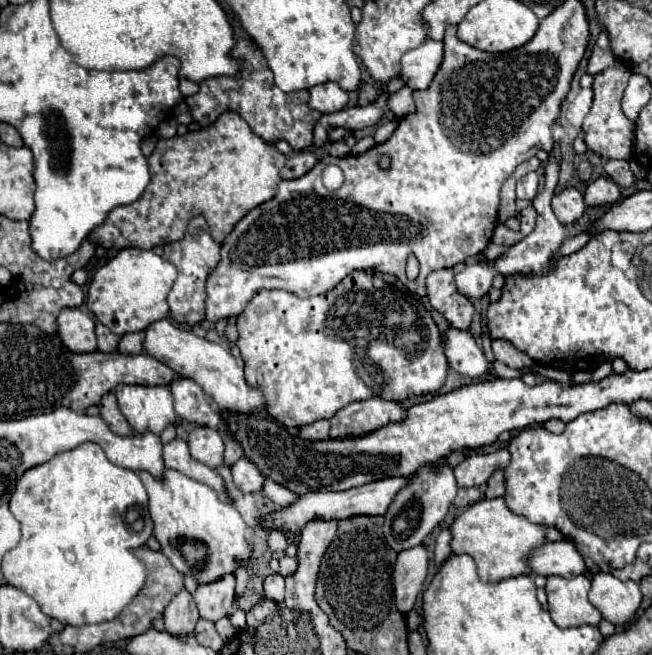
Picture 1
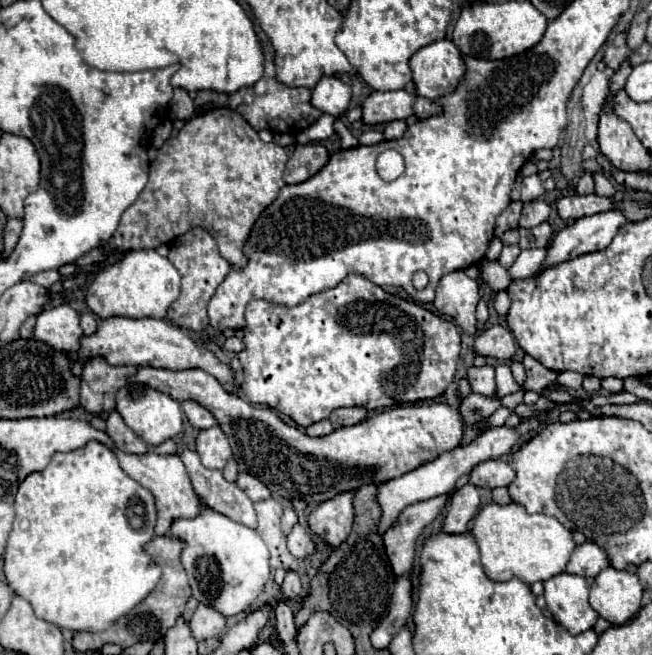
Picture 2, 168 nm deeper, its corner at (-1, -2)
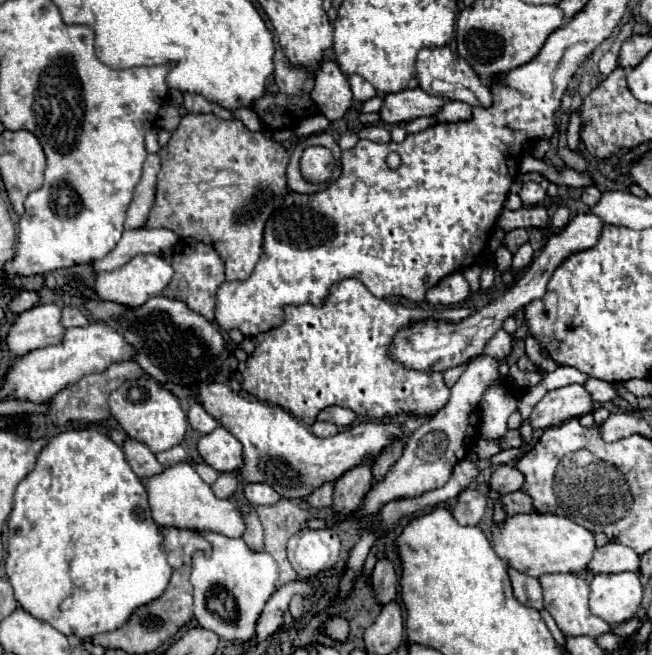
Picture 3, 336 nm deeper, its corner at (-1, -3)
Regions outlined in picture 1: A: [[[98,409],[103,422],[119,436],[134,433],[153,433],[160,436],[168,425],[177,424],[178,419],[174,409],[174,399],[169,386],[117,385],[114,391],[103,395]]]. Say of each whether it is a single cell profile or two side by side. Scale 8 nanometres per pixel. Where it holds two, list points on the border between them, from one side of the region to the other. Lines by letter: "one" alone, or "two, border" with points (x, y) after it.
A: two, border (114, 391), (118, 408), (134, 432)

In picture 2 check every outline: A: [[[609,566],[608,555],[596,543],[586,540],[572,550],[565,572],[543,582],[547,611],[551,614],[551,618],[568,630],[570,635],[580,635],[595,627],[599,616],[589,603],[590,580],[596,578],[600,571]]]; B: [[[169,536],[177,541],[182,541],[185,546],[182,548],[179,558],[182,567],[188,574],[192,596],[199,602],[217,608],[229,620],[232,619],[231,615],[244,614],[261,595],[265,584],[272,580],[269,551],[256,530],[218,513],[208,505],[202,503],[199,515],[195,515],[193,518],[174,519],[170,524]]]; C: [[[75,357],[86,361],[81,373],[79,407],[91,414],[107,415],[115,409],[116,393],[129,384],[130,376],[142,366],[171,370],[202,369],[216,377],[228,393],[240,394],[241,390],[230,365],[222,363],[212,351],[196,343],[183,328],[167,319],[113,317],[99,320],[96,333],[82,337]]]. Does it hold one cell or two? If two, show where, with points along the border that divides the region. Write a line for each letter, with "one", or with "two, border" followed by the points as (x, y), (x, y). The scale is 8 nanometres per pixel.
A: two, border (564, 572), (580, 574), (590, 579)
B: one
C: two, border (86, 361), (93, 356), (101, 355), (112, 364), (132, 364), (136, 368)

